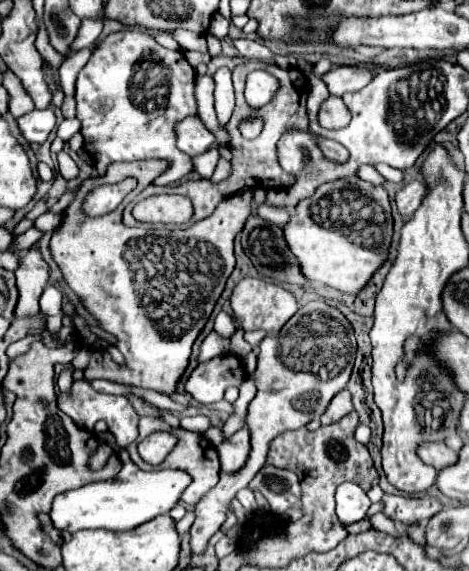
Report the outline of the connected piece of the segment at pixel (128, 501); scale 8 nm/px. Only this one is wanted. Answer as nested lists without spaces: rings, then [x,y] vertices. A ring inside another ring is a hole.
[[[125,449],[121,450],[119,457],[123,468],[115,480],[91,482],[79,490],[59,494],[53,500],[51,520],[57,530],[77,532],[83,528],[105,528],[113,532],[127,532],[159,514],[169,514],[193,480],[185,470],[139,470]]]

